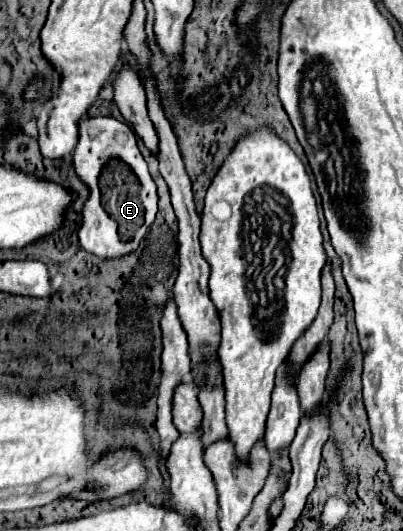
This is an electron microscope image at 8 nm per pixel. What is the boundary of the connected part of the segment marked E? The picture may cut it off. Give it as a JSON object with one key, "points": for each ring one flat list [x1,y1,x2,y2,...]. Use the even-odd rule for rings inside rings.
{"points":[[98,116,98,118,88,118,88,120,80,120,80,140,78,146,74,150,72,156,74,168,78,172,78,176,90,186,92,194,88,198,88,202,84,204,84,218,82,218,82,226,78,230,78,238,80,238,80,246,102,258,102,260,114,260,114,258,122,258,132,254,138,246,140,240,146,236,146,232,150,230,154,216,156,216,156,184,148,172,148,166,138,150,136,144,136,134,132,132,132,128,112,116]]}

